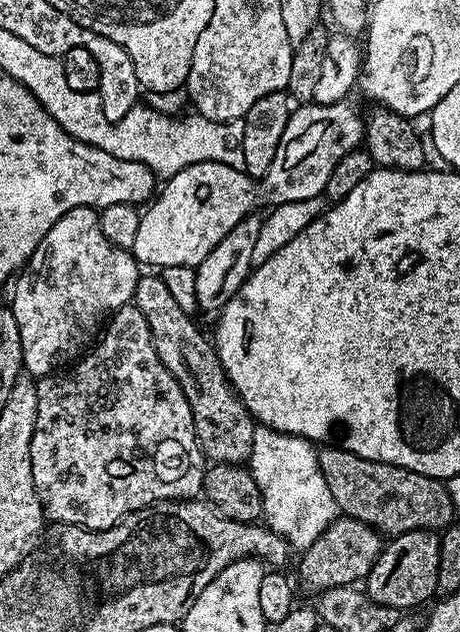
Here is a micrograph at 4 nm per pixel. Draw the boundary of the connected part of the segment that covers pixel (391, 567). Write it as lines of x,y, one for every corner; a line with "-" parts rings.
415,530
405,534
395,535
392,542
381,549
374,568
370,568
366,579
366,593
378,604
386,604
390,608
401,612
408,612
411,606
420,606
431,594
434,594
434,583
436,580
436,565
440,555
440,534
430,530

